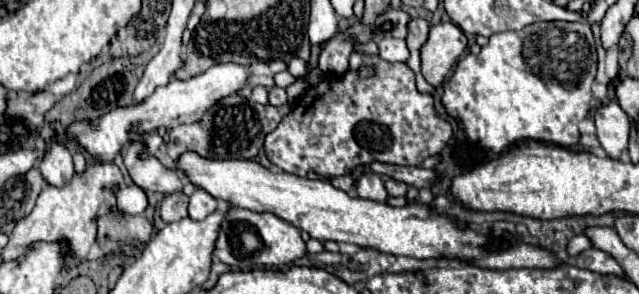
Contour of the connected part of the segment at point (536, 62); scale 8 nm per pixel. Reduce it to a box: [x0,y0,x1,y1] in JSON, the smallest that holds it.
[442,22,596,154]

